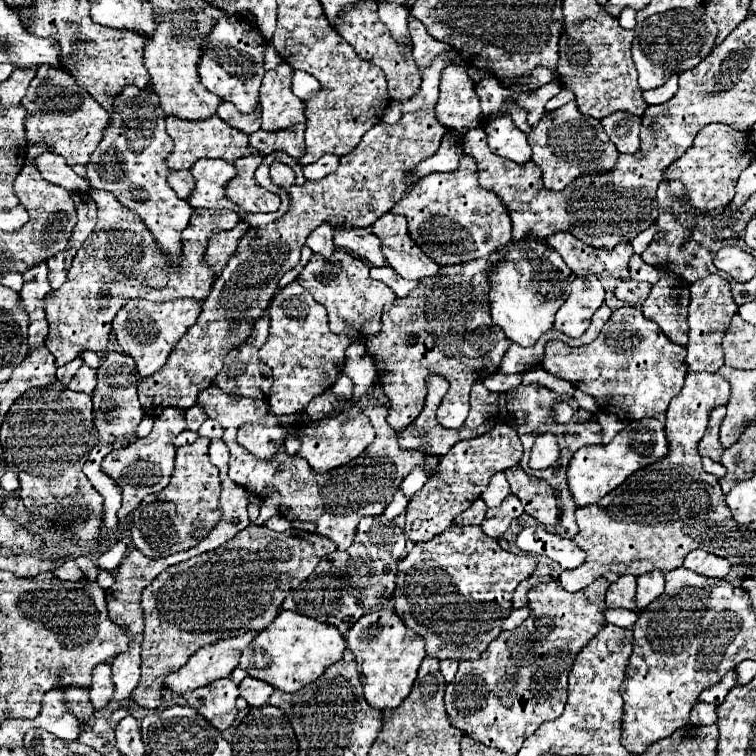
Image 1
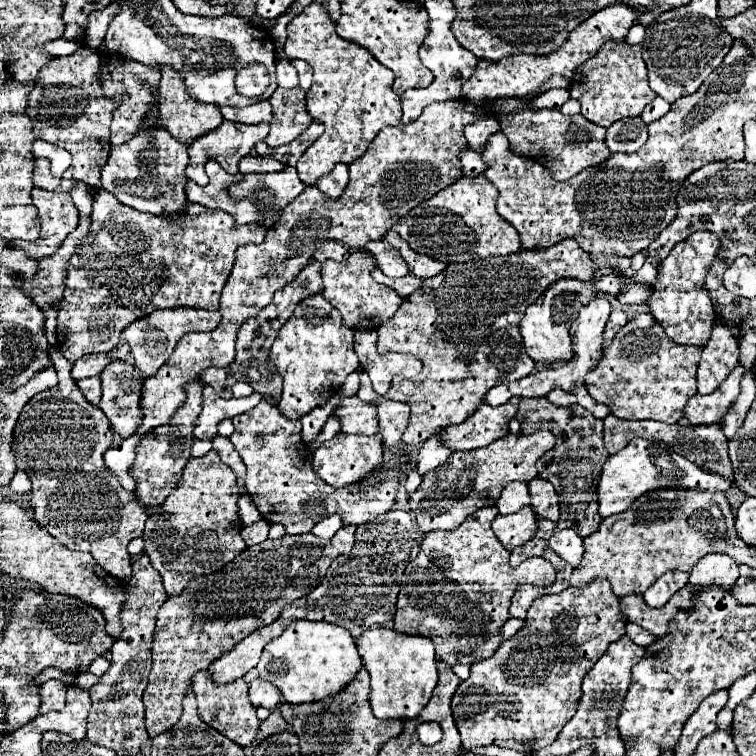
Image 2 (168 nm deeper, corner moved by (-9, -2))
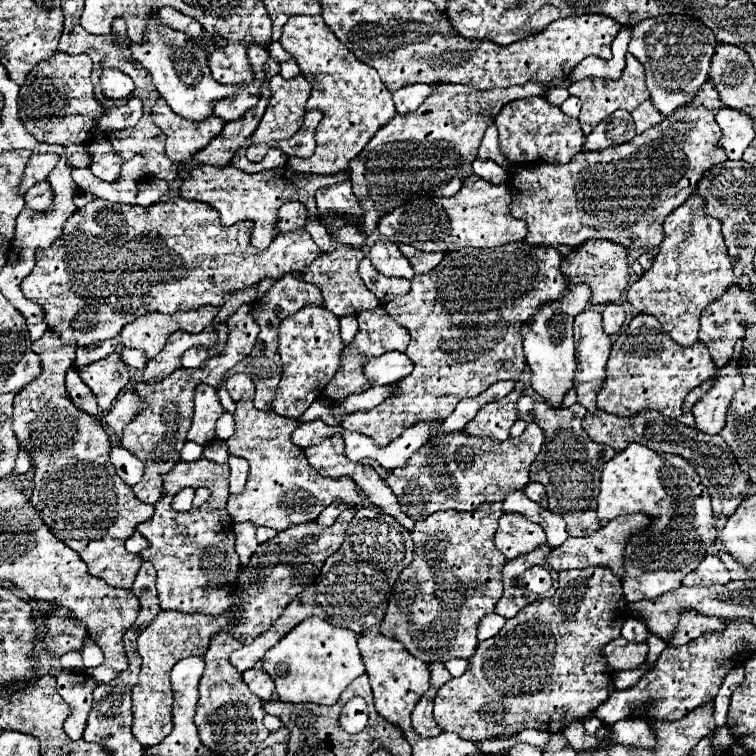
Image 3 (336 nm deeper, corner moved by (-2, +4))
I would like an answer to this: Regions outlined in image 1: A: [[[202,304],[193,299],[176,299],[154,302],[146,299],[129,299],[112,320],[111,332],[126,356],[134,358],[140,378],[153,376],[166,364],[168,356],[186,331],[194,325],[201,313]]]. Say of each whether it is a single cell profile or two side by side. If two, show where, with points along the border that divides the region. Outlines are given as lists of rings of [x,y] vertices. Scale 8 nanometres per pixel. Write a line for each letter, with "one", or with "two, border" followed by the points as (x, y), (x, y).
A: one

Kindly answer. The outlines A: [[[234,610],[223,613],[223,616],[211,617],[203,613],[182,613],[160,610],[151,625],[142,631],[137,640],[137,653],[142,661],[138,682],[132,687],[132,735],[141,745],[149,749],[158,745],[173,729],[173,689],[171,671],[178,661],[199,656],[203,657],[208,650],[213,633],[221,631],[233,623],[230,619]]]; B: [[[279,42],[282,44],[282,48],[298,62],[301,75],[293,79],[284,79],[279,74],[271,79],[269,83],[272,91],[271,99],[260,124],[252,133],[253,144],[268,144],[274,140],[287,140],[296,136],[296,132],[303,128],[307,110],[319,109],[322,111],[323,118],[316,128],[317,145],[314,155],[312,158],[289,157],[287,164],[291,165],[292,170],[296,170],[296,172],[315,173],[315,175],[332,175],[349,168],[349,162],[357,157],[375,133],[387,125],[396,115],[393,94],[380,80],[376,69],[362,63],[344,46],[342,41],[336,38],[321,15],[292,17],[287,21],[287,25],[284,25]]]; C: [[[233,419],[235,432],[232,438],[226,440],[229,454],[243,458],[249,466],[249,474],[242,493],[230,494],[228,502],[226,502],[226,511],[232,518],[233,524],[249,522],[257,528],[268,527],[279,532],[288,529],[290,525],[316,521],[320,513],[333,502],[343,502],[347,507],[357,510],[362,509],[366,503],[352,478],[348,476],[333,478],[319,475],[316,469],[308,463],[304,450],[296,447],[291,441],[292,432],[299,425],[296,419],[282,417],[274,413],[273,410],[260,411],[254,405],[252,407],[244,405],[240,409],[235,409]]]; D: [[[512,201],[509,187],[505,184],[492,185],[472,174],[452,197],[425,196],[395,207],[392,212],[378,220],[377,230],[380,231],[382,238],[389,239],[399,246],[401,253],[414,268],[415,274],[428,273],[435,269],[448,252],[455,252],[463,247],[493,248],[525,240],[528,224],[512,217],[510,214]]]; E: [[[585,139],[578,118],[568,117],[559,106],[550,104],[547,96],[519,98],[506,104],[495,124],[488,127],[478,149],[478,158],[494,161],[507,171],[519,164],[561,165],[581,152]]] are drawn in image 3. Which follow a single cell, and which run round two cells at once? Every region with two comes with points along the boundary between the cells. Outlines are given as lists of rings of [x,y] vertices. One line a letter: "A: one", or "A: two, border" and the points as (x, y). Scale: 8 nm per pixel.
A: one
B: two, border (301, 73), (311, 86), (306, 102), (307, 109)
C: one
D: two, border (399, 246), (402, 243), (407, 243), (420, 250), (445, 253)
E: two, border (495, 124), (498, 131), (500, 149), (512, 166)

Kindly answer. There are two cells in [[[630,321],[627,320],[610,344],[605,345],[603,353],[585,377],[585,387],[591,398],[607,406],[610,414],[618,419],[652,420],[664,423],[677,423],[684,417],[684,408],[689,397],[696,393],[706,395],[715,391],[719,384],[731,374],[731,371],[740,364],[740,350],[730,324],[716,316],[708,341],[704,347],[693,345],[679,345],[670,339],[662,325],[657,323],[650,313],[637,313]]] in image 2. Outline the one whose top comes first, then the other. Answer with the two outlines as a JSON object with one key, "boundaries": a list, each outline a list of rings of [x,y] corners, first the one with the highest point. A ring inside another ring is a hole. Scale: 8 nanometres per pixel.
{"boundaries":[[[[648,312],[637,313],[634,316],[630,321],[627,320],[626,325],[617,332],[610,344],[604,346],[597,364],[585,377],[585,387],[591,398],[607,406],[610,414],[616,415],[618,419],[677,423],[684,417],[684,408],[689,397],[698,393],[696,371],[702,348],[675,343]]],[[[716,316],[708,341],[702,347],[702,353],[696,371],[696,386],[700,395],[715,391],[719,384],[740,364],[740,350],[730,324]]]]}

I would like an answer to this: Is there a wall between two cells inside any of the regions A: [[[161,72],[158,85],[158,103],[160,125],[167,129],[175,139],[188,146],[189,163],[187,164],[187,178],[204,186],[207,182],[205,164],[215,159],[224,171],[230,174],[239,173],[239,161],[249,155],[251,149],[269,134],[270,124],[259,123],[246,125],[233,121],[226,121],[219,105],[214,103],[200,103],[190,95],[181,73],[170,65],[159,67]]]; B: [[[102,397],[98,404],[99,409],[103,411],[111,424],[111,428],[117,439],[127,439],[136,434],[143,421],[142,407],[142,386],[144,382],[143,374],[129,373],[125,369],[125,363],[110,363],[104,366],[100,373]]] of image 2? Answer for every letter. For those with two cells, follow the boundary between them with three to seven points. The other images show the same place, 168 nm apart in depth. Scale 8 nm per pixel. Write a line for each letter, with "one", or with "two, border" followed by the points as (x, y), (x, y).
A: two, border (224, 120), (215, 128), (193, 138), (188, 145)
B: one

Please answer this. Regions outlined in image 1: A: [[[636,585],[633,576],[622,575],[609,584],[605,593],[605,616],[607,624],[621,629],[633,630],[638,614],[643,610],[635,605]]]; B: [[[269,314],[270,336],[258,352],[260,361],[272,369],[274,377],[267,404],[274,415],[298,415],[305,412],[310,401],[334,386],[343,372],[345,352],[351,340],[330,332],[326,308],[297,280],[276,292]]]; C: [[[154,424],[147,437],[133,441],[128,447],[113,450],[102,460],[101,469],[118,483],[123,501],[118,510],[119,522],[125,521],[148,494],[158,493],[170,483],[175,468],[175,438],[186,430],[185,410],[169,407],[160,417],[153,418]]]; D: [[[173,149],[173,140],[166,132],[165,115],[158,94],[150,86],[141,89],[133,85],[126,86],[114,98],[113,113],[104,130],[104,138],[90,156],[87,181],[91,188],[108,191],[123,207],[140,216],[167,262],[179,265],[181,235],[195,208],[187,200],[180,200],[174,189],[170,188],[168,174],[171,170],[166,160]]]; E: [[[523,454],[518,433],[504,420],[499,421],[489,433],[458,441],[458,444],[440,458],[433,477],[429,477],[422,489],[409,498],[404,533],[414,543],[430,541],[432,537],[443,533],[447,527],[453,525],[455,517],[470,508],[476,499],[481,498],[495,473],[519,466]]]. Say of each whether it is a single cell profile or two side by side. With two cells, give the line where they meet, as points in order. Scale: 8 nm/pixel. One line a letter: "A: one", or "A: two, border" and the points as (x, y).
A: two, border (607, 608), (625, 608), (637, 614)
B: one
C: one
D: one
E: one

